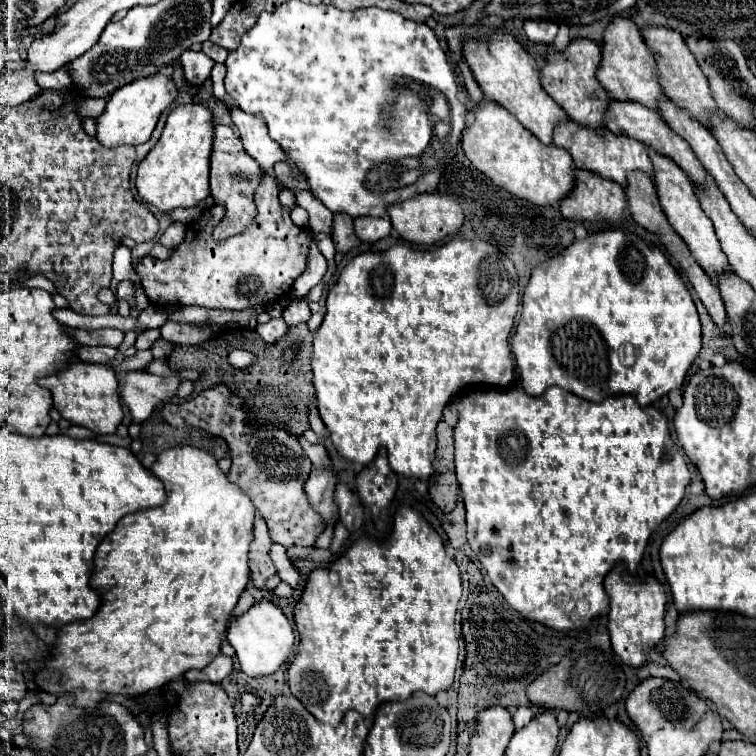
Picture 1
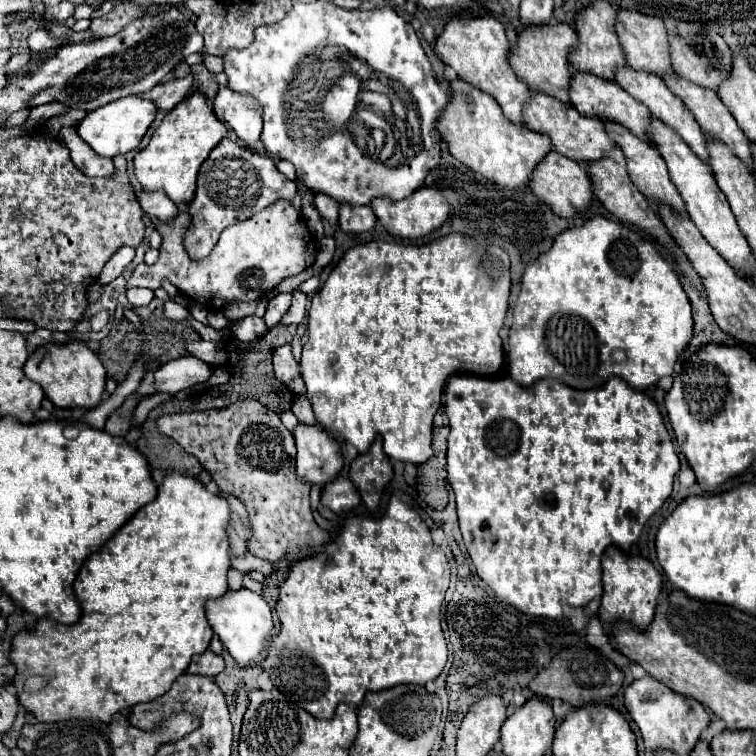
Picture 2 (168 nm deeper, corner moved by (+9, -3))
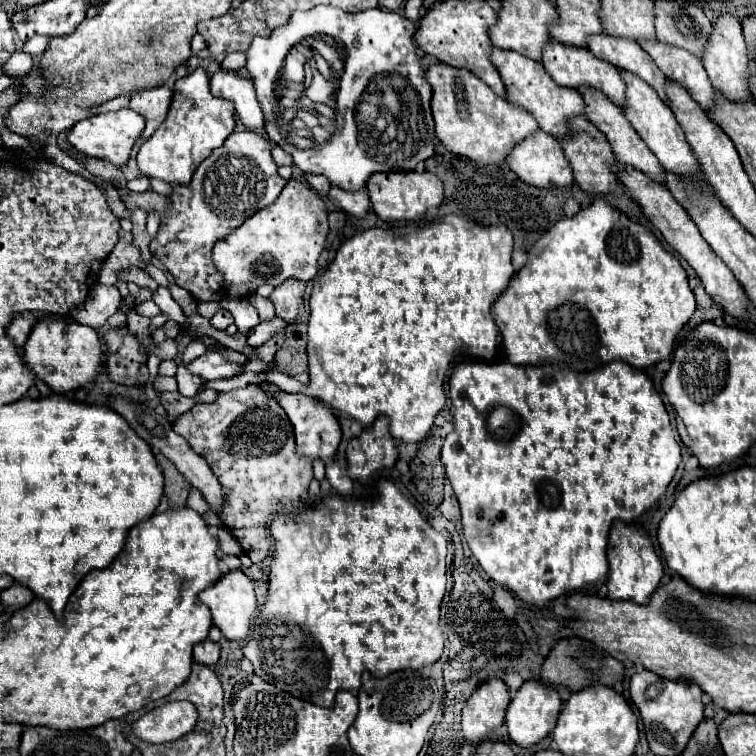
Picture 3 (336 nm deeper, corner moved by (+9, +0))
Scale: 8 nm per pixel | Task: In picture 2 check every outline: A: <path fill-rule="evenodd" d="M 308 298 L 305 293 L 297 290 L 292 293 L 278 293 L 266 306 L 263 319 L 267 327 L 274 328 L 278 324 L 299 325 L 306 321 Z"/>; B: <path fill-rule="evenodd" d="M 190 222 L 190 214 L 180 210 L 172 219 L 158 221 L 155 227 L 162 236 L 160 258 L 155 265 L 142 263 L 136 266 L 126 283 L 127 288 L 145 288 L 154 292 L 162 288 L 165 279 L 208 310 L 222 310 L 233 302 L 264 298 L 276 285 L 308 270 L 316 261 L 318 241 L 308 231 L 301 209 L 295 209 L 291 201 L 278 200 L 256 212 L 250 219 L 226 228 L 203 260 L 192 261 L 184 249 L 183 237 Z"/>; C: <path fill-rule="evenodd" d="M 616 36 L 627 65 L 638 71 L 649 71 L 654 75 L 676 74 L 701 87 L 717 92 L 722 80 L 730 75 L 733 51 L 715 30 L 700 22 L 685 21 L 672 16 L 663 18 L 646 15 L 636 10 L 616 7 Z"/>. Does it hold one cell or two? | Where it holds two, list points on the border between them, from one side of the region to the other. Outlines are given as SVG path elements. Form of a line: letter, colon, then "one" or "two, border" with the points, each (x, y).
A: two, border (292, 293), (291, 303), (281, 316), (280, 323)
B: one
C: two, border (663, 18), (662, 21), (667, 35), (670, 66), (673, 71)

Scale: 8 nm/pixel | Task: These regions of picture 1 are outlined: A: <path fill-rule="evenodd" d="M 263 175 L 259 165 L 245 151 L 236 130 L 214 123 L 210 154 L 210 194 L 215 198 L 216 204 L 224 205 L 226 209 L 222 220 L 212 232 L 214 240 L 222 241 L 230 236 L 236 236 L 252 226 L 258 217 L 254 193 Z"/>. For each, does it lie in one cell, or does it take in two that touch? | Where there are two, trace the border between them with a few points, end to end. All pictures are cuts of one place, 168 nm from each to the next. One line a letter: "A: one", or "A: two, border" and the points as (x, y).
A: one

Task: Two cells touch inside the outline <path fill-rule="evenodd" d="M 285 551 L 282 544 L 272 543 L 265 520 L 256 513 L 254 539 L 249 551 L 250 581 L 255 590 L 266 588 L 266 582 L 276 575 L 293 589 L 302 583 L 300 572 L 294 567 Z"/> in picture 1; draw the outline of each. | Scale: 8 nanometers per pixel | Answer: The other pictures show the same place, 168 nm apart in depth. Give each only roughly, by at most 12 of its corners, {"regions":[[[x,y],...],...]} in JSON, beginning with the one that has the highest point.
{"regions":[[[256,513],[249,551],[255,590],[278,575],[271,560],[272,540],[263,517]],[[272,543],[271,560],[281,581],[295,589],[300,572],[285,553],[285,546]]]}

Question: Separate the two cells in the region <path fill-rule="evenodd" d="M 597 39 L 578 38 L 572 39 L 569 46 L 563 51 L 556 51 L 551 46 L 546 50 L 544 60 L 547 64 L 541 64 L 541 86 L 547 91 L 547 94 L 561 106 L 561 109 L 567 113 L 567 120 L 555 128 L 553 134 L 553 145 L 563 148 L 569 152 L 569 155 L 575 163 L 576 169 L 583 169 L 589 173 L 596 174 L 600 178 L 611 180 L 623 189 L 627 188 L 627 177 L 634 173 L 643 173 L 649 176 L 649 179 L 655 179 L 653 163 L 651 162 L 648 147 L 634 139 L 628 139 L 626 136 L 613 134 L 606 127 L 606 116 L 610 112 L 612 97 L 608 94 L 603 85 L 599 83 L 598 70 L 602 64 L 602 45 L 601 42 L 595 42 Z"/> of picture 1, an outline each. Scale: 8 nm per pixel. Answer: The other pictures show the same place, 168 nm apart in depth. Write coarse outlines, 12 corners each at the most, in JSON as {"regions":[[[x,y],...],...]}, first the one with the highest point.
{"regions":[[[602,45],[551,46],[541,86],[567,117],[606,128],[612,97],[599,83]],[[573,120],[553,145],[575,163],[623,189],[627,177],[655,179],[648,147],[607,127]]]}

